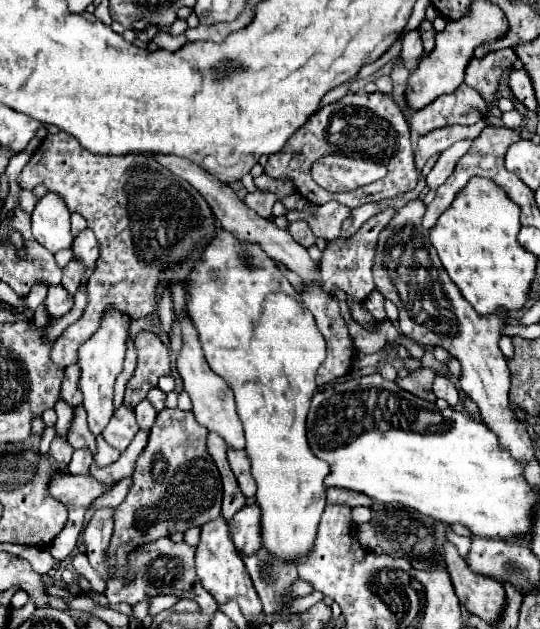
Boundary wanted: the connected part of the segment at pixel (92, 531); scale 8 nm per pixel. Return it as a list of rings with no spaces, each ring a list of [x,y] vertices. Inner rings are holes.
[[[101,508],[95,510],[89,524],[83,530],[83,542],[87,544],[87,558],[91,566],[107,578],[107,566],[105,566],[105,550],[109,546],[113,534],[113,508]]]

